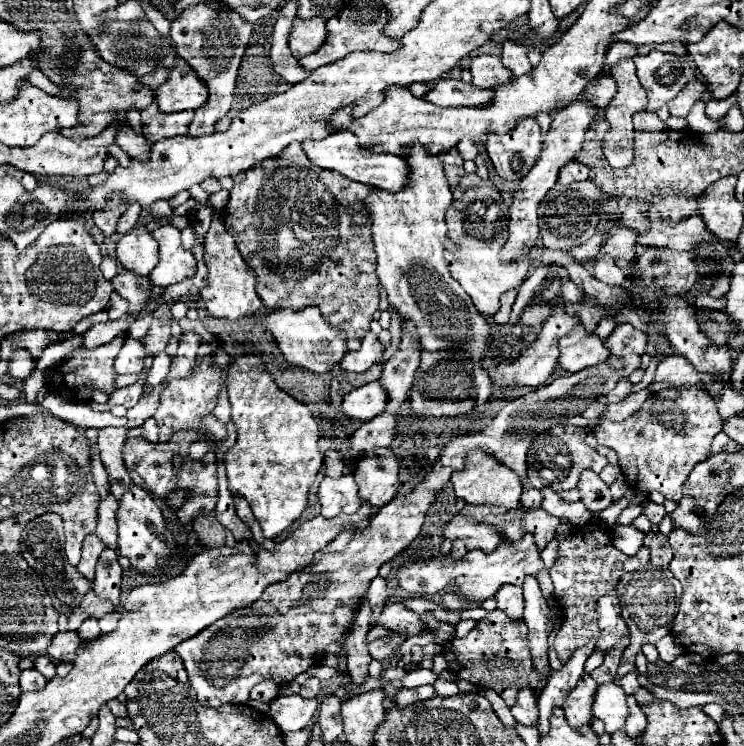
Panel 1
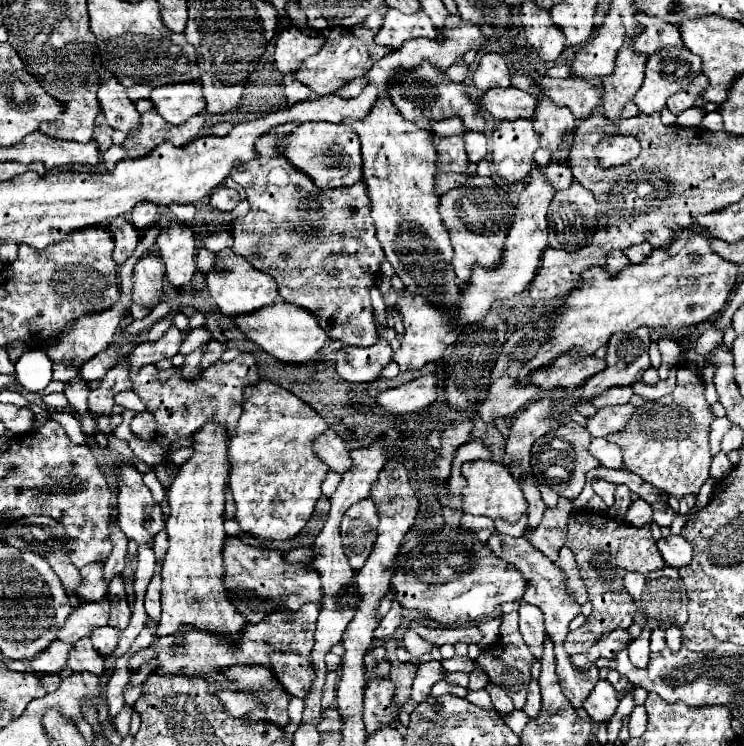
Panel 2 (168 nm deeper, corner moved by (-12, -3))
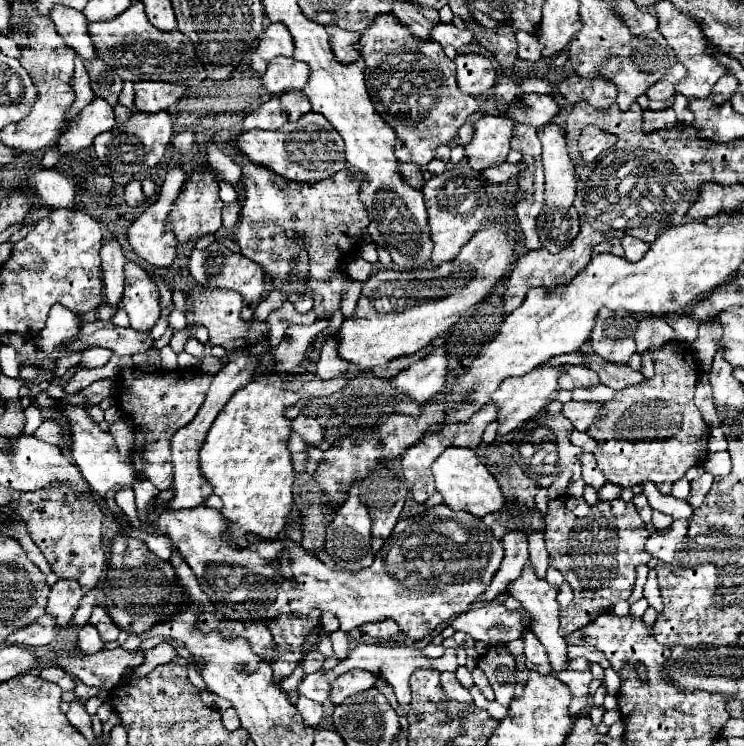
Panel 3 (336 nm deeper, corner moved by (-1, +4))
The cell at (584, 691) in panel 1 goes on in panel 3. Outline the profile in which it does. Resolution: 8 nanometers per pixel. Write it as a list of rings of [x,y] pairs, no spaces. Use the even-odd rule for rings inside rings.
[[[525,564],[525,572],[513,580],[513,584],[509,584],[509,592],[507,596],[515,598],[521,602],[521,608],[529,614],[529,628],[535,632],[535,636],[541,640],[541,644],[547,650],[549,656],[549,664],[553,668],[553,674],[567,670],[569,666],[569,656],[567,656],[567,644],[565,638],[559,634],[559,602],[557,602],[557,586],[551,586],[545,578],[535,576],[535,568],[529,564]]]

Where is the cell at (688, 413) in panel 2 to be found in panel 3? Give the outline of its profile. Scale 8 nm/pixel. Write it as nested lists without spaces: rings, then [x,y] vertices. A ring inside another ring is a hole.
[[[685,344],[651,348],[655,376],[617,392],[611,402],[603,404],[599,420],[587,430],[601,444],[595,460],[607,482],[631,488],[643,480],[651,480],[661,494],[671,494],[673,482],[683,478],[691,466],[705,460],[709,426],[693,404],[701,368],[687,350],[691,348]]]

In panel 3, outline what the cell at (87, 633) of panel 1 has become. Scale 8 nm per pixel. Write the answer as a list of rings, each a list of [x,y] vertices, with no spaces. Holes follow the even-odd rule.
[[[85,624],[79,630],[79,648],[87,654],[99,652],[103,648],[101,636],[97,636],[97,628],[93,628],[93,624]]]

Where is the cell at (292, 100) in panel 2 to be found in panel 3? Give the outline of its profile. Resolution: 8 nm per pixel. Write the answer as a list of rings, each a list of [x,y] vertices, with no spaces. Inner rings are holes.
[[[285,92],[285,96],[277,96],[281,100],[281,106],[287,110],[289,120],[297,120],[301,114],[311,110],[309,98],[303,92]]]

